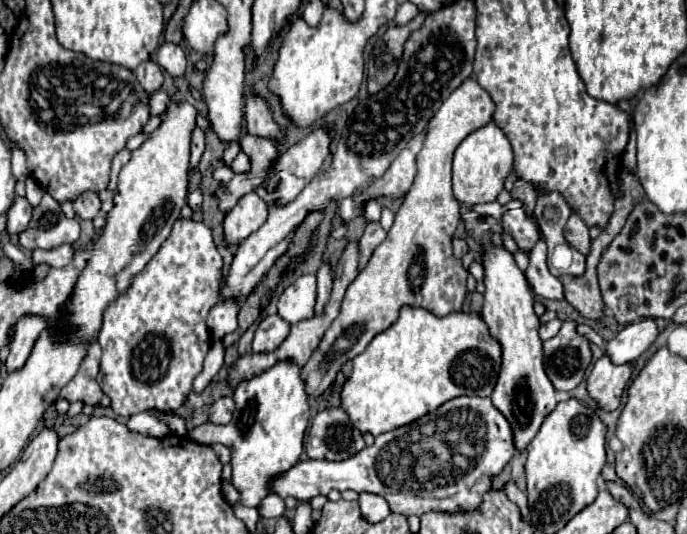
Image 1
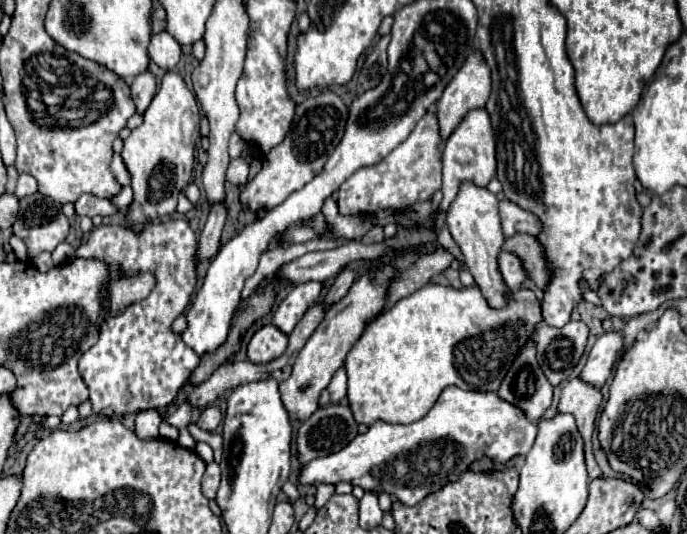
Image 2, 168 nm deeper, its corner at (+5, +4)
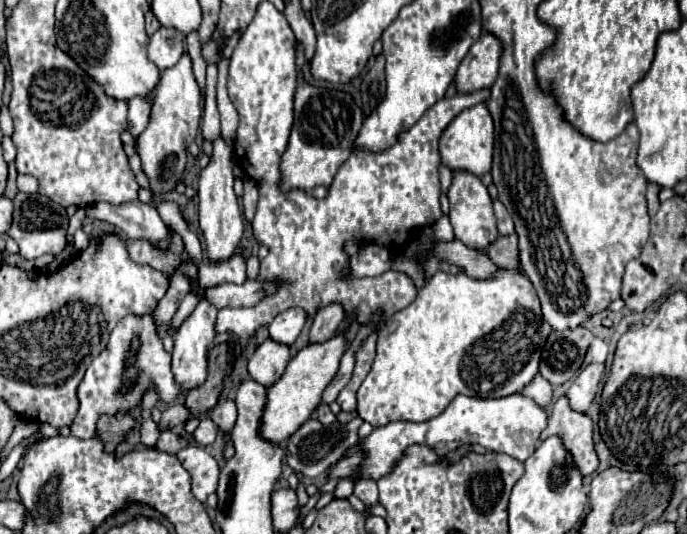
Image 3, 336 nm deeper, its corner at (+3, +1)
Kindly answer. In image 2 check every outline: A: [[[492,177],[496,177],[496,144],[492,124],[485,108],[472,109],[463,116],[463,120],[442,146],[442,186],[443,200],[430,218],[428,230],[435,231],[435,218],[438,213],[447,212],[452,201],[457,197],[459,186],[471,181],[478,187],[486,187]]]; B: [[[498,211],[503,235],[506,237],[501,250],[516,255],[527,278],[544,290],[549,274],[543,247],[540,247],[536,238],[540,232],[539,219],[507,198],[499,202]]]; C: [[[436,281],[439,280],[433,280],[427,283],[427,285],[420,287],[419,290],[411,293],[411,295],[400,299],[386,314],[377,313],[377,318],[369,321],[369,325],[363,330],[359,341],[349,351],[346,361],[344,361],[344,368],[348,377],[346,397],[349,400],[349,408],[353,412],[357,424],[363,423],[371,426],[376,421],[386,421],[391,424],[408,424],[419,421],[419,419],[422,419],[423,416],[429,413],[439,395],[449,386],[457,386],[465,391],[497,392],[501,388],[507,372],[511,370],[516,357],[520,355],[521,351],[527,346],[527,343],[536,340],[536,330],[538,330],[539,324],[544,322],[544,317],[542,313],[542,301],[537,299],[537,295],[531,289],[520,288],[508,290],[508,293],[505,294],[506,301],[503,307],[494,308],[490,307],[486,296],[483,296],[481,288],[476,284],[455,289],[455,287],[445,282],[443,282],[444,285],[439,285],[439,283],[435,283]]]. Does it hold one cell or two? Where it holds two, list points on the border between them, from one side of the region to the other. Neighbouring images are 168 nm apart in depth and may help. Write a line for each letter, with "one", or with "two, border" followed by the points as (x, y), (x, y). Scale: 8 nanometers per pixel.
A: one
B: two, border (535, 236), (526, 232), (518, 232), (506, 238)
C: one

